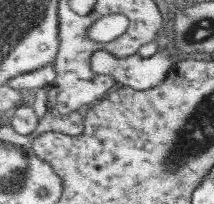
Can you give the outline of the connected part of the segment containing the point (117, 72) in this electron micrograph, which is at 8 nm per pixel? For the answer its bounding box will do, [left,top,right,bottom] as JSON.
[92,49,174,90]

